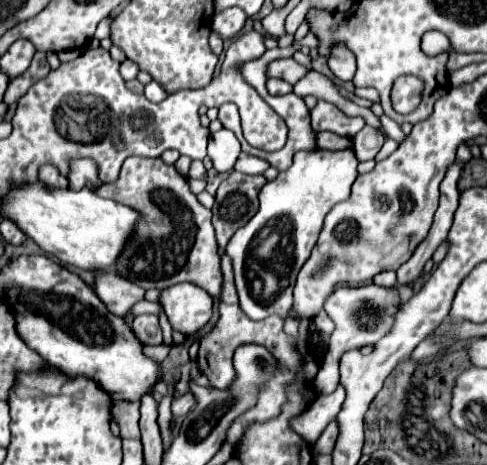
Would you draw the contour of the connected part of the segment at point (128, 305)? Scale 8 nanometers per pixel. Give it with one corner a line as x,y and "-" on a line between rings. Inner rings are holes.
116,271
102,273
94,283
94,291
104,301
104,305
118,317
124,317
132,309
132,305
144,299
146,293
142,287
120,277

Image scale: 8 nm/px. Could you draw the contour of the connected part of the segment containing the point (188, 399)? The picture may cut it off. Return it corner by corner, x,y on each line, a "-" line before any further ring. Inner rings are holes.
188,391
188,393
184,393
182,397
178,397
178,399
172,401
172,415
174,415
174,417
186,415
194,405
196,405
196,397

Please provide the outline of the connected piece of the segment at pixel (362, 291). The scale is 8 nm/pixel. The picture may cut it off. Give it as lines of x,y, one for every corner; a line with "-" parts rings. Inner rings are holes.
374,283
364,285
364,287
338,287
332,293
332,297
324,305
324,311
336,323
336,331
330,337
328,351
324,353
322,365
320,365
318,375
314,379
314,389
318,395
332,393
338,387
338,379
340,379
338,361
344,351
360,349
362,345
372,345
372,343
376,343
376,339
380,339
378,335
388,333
388,327
392,327
392,319
398,311
398,305
400,305
398,291
384,289

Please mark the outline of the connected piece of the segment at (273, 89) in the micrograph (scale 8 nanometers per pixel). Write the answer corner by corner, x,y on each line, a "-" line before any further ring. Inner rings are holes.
268,79
268,91
272,93
272,95
286,95
286,93
290,93
292,91
292,85
290,83
286,83
284,79

